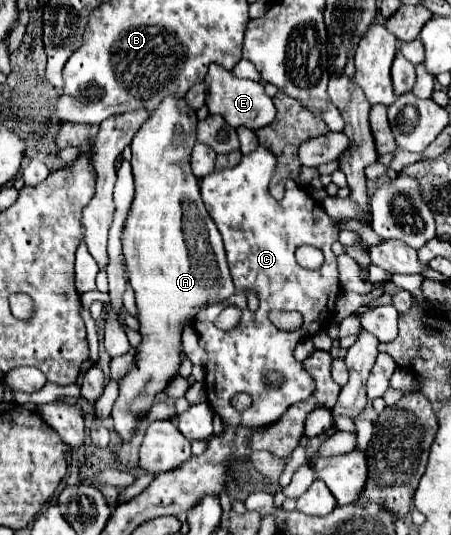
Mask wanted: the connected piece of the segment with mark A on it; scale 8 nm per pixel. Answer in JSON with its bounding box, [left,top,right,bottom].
[113,96,235,440]

